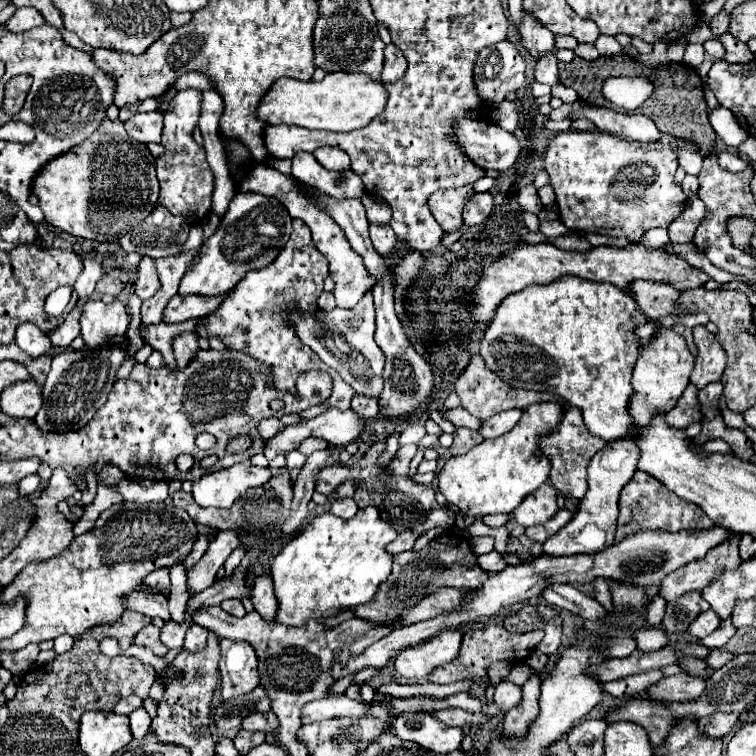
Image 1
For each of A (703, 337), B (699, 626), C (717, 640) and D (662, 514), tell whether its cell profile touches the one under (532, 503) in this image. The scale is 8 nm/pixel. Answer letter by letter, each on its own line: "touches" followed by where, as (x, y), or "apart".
A: apart
B: apart
C: apart
D: apart

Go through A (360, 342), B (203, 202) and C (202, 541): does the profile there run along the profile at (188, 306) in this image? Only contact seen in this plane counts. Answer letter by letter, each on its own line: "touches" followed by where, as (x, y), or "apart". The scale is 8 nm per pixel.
A: apart
B: apart
C: apart

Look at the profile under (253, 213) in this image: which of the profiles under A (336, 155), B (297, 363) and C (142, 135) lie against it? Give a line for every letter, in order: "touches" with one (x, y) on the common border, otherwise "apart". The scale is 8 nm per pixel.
A: apart
B: touches (269, 264)
C: apart

